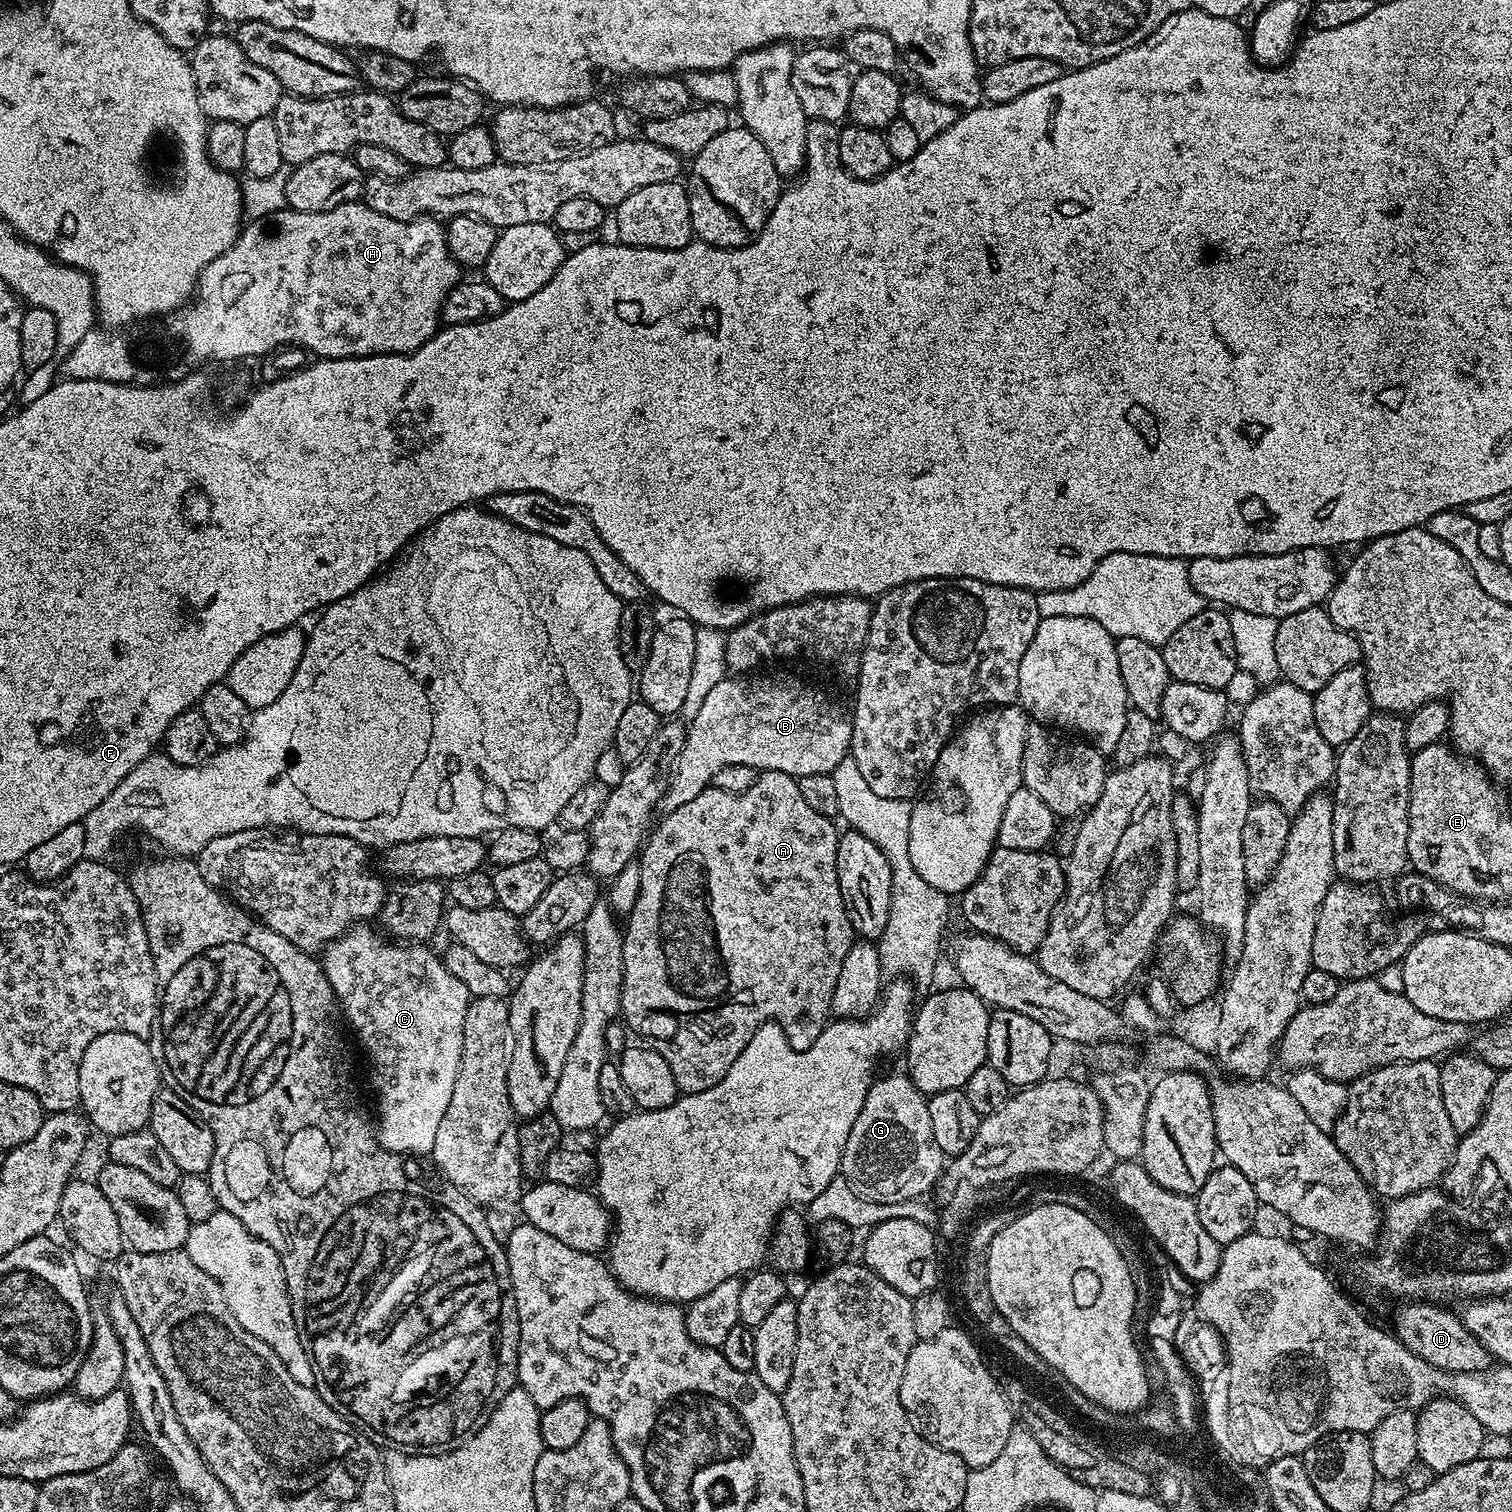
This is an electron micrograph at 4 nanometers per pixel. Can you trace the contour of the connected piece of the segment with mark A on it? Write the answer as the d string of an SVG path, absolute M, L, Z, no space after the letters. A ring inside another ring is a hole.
M761 771L757 775L754 786L750 786L750 790L742 790L742 794L738 794L737 796L730 794L726 790L718 790L711 786L704 788L702 794L698 794L696 798L691 799L690 802L686 802L686 806L678 806L678 810L667 813L663 817L665 820L660 825L658 825L659 823L655 825L650 839L643 845L642 851L639 853L640 889L638 890L638 902L634 902L634 910L628 913L626 917L628 928L626 924L622 932L624 938L624 989L620 991L620 1016L622 1017L623 1023L629 1029L632 1027L644 1039L641 1041L647 1042L655 1052L662 1054L662 1058L666 1058L666 1066L670 1066L670 1074L674 1074L674 1082L677 1088L681 1084L684 1084L684 1076L688 1076L688 1088L706 1090L712 1084L718 1083L730 1070L731 1064L728 1060L732 1063L735 1062L738 1054L742 1054L742 1050L746 1050L744 1040L750 1042L748 1032L752 1034L756 1033L752 1028L752 1024L757 1024L761 1028L764 1024L775 1022L785 1030L791 1030L791 1028L809 1028L809 1033L815 1037L818 1034L822 1034L825 1024L829 1023L830 1013L832 1011L832 999L834 998L834 986L838 986L838 974L842 971L842 962L846 962L846 954L850 954L854 943L852 923L846 914L846 906L842 898L842 890L838 882L838 870L836 869L836 851L840 845L841 833L839 831L836 832L835 826L832 825L835 823L829 817L818 814L818 810L810 810L810 805L803 800L796 782L797 777L786 774L785 772ZM676 996L704 996L704 1000L696 1000L696 1004L692 1004L692 1016L688 1016L688 1020L680 1020L680 1008L676 1008ZM680 1024L696 1024L696 1036L700 1036L700 1040L696 1040L696 1048L692 1048L692 1052L688 1052L688 1068L684 1068L684 1052L680 1052L680 1048L676 1048L676 1036L680 1036ZM712 1056L716 1056L716 1060L724 1060L724 1063L708 1064L708 1068L700 1068L700 1064L704 1064L704 1060L712 1060Z

